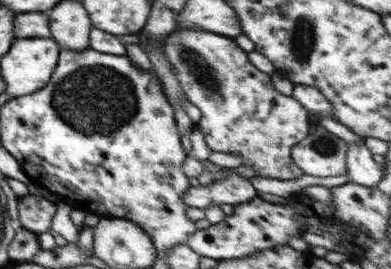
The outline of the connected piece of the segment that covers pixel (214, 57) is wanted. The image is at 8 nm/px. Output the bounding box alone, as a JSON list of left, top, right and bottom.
[163,27,310,181]

